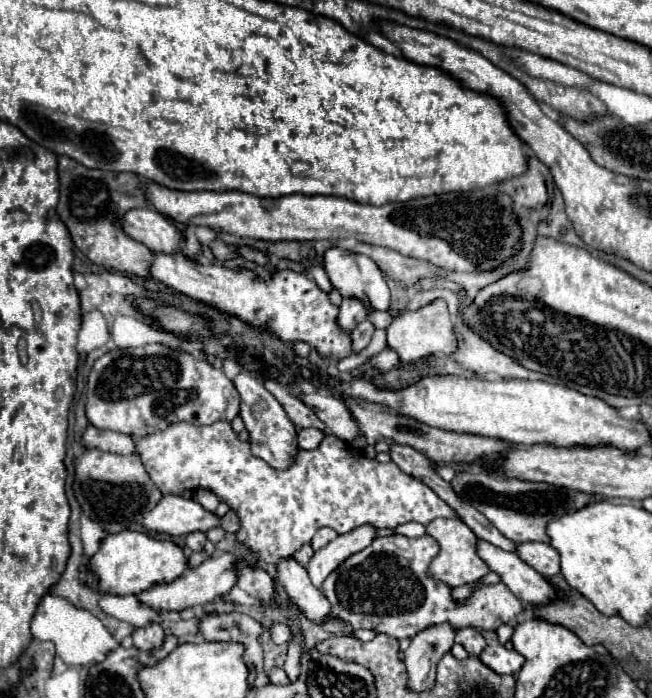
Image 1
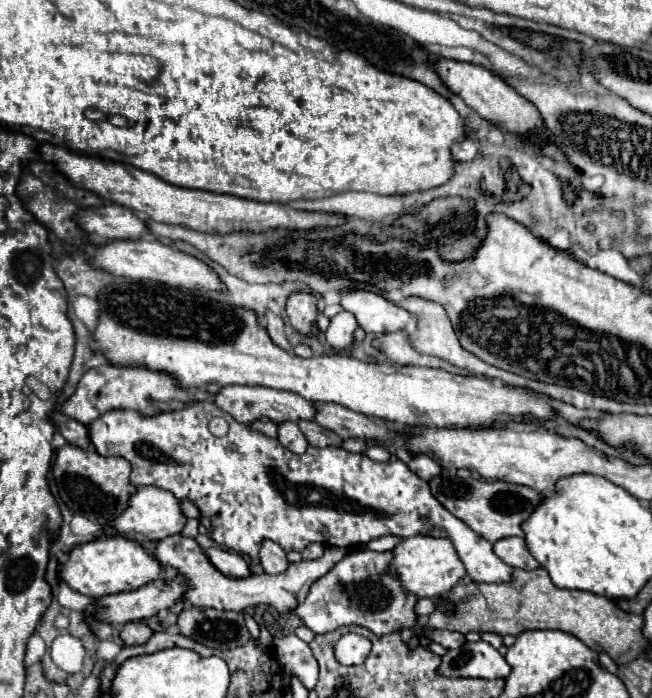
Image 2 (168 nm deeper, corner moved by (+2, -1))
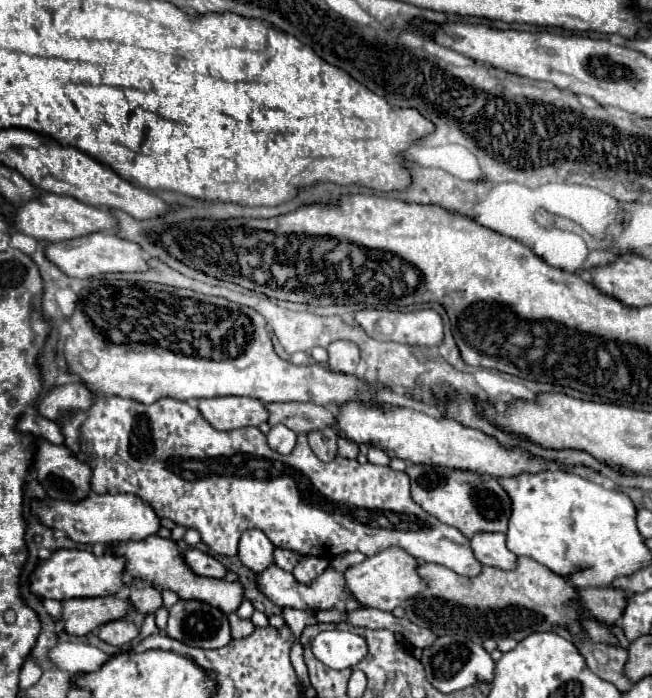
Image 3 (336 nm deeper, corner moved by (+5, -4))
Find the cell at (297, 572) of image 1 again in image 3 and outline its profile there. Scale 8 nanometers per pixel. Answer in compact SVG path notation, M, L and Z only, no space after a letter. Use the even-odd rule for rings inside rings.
M248 529L240 537L238 559L254 573L264 571L274 561L274 545L258 529Z

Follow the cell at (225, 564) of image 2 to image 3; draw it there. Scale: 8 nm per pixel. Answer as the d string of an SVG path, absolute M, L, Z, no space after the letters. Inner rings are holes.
M188 549L188 551L184 551L182 559L192 569L192 573L196 573L200 577L224 579L224 575L226 575L226 569L222 567L222 563L216 561L214 557L210 557L208 553L200 551L200 549Z

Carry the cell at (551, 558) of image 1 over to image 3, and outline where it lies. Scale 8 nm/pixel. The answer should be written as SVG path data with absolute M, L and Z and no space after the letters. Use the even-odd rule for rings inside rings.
M476 533L470 539L470 549L482 565L498 569L516 567L516 555L506 547L504 533Z

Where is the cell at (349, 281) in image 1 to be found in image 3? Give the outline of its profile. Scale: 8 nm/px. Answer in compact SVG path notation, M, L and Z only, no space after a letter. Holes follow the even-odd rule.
M362 309L354 313L358 325L378 341L396 341L406 345L440 345L444 339L442 317L434 309L420 311L382 311Z

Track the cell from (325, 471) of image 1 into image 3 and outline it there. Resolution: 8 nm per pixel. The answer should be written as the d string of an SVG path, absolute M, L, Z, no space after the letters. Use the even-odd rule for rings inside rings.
M96 397L90 405L90 409L86 411L76 411L74 415L70 415L64 421L58 421L58 427L64 435L64 445L76 455L78 461L86 463L92 469L92 477L90 477L90 489L94 493L134 493L136 497L142 499L142 503L150 505L158 517L166 517L170 521L174 521L176 525L188 527L188 529L196 529L202 537L202 541L208 545L210 551L218 553L218 555L236 555L238 553L238 541L244 529L260 529L264 531L264 535L272 541L272 545L276 547L284 547L290 551L296 551L300 555L326 555L326 559L332 559L340 553L346 551L360 551L364 555L376 555L388 547L400 547L404 549L408 555L412 555L414 559L422 561L422 563L436 563L436 565L444 565L460 575L466 577L474 577L480 573L482 565L474 559L474 553L470 549L470 541L454 527L440 523L436 517L432 517L430 513L426 513L418 503L412 501L410 497L410 479L406 473L402 471L392 471L390 467L380 467L380 465L372 465L372 463L358 463L356 459L342 459L336 457L330 463L322 463L314 451L308 445L308 437L306 433L298 435L298 443L294 447L294 451L290 455L280 455L276 451L272 451L266 443L266 435L262 435L262 431L258 427L242 427L242 429L232 429L232 431L216 431L214 427L210 427L204 417L200 415L200 411L196 407L190 407L186 401L178 399L158 399L152 405L142 405L134 399L124 399L124 397Z

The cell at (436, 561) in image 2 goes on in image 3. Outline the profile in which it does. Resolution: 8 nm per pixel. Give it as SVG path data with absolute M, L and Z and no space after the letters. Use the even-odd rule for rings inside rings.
M390 547L378 555L366 557L366 561L360 565L348 567L342 573L344 587L346 587L348 595L352 599L356 599L360 605L372 607L372 609L382 609L382 611L392 611L394 607L402 605L406 599L410 599L416 593L420 593L422 589L426 589L426 583L416 573L416 565L418 565L418 561L412 555L408 555L406 551L402 551L398 547Z

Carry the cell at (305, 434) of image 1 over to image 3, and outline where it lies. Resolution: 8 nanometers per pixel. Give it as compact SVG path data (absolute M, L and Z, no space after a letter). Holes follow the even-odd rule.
M274 425L266 435L266 439L268 439L268 445L282 455L288 455L296 445L296 433L284 425Z

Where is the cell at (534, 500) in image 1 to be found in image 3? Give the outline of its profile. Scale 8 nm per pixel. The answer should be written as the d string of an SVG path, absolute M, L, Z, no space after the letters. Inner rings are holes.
M408 465L406 475L410 477L412 499L438 521L456 527L462 535L472 537L478 531L506 533L510 497L496 479L482 479L482 475L472 471L450 471L448 467L430 465Z

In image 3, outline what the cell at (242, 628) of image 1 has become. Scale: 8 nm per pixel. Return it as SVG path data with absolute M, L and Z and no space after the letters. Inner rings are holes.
M184 599L170 607L166 635L200 649L218 649L232 639L228 619L220 609Z

